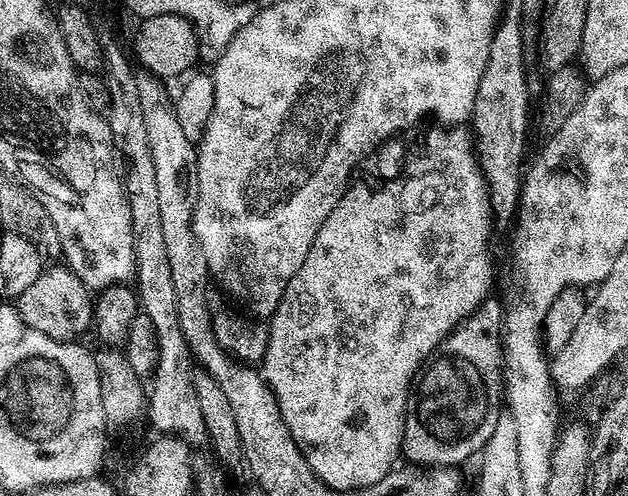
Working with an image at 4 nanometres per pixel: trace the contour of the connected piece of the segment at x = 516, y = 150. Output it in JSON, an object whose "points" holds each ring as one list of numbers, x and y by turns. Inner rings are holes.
{"points":[[503,16,500,24,494,32,494,41,490,44,490,58,484,67,484,75,480,79,480,87,476,91,476,103,474,104,474,112,472,114,472,136,476,142,476,152,479,156,479,164,482,166,482,174,486,176,486,190,490,192,490,208,492,210,492,217,495,222,508,221,511,219,513,213,515,216,516,208,520,203,521,196,521,182,523,180,522,155,526,145,526,73,522,67,522,25,514,17]]}

